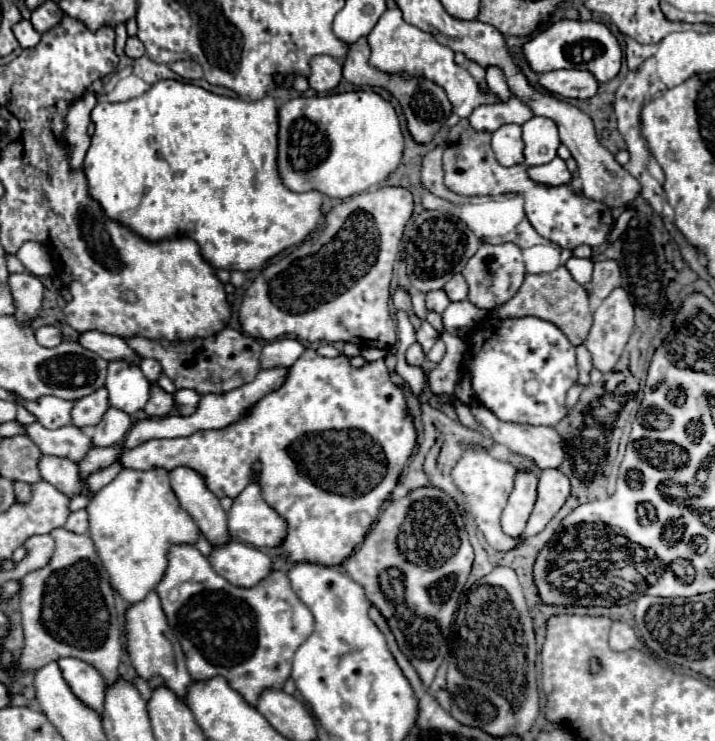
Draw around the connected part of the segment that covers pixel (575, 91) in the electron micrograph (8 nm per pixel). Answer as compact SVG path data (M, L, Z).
M576 69L542 73L538 77L538 85L552 95L576 97L576 99L588 99L598 89L598 83L588 71L576 71Z

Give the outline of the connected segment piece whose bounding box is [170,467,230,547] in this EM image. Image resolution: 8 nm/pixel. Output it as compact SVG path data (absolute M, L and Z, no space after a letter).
M176 467L170 471L170 485L180 501L180 507L192 515L212 547L230 543L228 515L220 507L220 499L206 489L204 479L196 471Z

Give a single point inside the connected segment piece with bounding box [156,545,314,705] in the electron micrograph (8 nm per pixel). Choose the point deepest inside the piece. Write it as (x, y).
(249, 636)

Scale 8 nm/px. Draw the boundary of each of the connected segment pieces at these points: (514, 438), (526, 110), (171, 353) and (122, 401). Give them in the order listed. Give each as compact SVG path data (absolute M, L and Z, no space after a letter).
M480 403L470 407L472 415L476 417L476 421L492 435L492 439L496 443L502 443L506 447L510 447L514 453L528 457L538 469L558 469L562 465L562 457L564 457L564 449L562 449L562 437L558 437L556 429L552 427L534 427L534 425L520 425L520 423L504 423L500 421L492 411L488 411L486 407L482 407Z
M510 97L504 103L476 107L474 113L468 117L468 121L480 133L494 133L494 129L498 129L500 125L506 125L506 123L522 125L532 115L534 113L530 113L530 107L526 103L518 101L518 97Z
M230 327L222 329L218 335L206 339L194 339L192 343L170 343L170 341L148 341L144 337L128 339L128 345L142 357L152 357L162 365L164 375L176 385L176 389L194 389L200 395L206 393L228 393L244 383L254 381L260 371L262 345L234 331Z
M112 361L108 365L106 389L110 407L122 409L130 415L144 409L146 401L150 399L150 383L140 367L130 367L122 361Z

